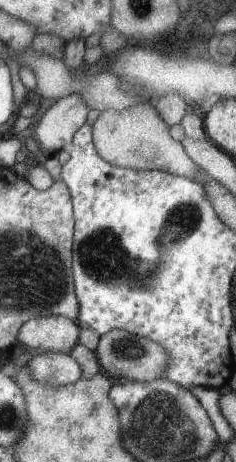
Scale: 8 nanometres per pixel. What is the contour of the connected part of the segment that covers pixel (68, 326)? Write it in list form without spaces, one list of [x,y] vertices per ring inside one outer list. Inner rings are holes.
[[[61,315],[30,318],[19,327],[16,340],[27,349],[67,354],[78,342],[79,328],[75,321]]]

